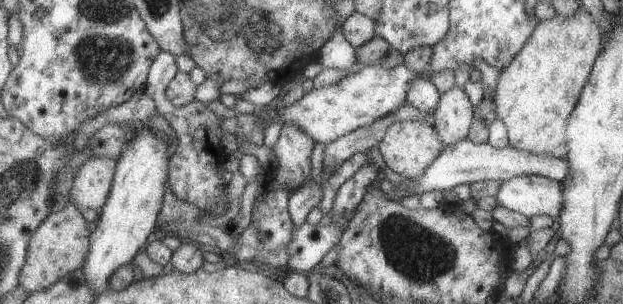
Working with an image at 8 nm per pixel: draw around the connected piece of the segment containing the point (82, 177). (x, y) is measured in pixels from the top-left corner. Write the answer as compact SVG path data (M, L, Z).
M89 156L71 180L68 202L80 212L87 208L98 211L106 202L114 171L111 158Z

